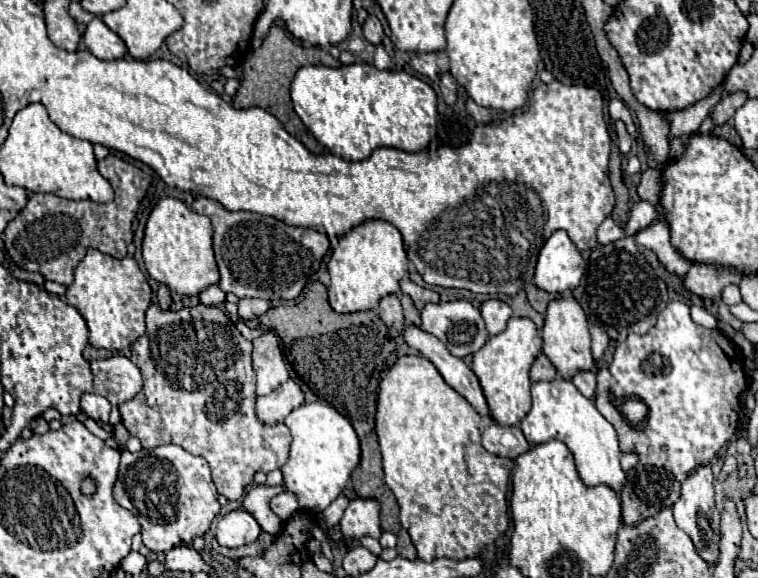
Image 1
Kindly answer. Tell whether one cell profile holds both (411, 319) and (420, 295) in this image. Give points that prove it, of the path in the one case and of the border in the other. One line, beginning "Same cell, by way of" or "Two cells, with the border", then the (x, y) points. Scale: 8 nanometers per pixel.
Two cells, with the border (401, 294), (409, 295), (412, 298), (412, 301), (414, 302), (416, 309), (419, 309), (420, 311)

